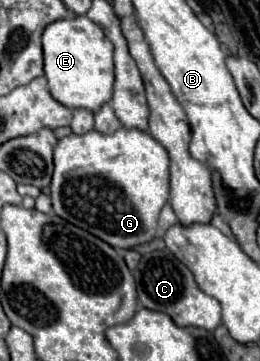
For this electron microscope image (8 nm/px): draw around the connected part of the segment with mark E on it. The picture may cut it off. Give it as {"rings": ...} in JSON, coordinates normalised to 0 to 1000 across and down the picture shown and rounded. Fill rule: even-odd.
{"rings":[[[338,44],[200,61],[162,94],[162,127],[169,199],[208,277],[269,305],[331,299],[346,310],[377,310],[392,288],[423,283],[438,244],[438,127],[423,111],[408,111],[377,66],[362,66]]]}

